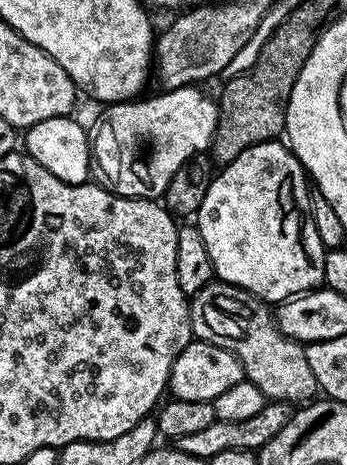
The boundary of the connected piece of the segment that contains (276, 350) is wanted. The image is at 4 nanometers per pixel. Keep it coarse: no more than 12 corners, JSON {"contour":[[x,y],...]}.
{"contour":[[214,279],[191,298],[193,338],[230,351],[268,401],[320,393],[275,312]]}

